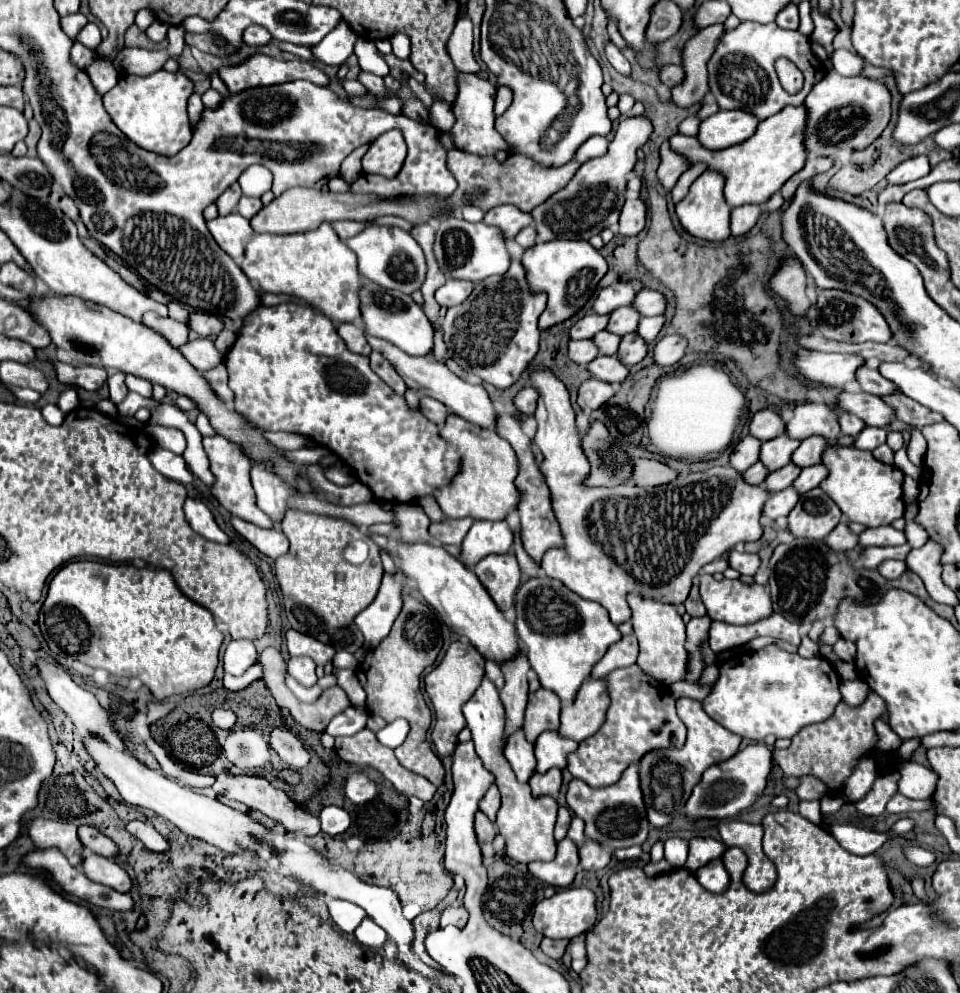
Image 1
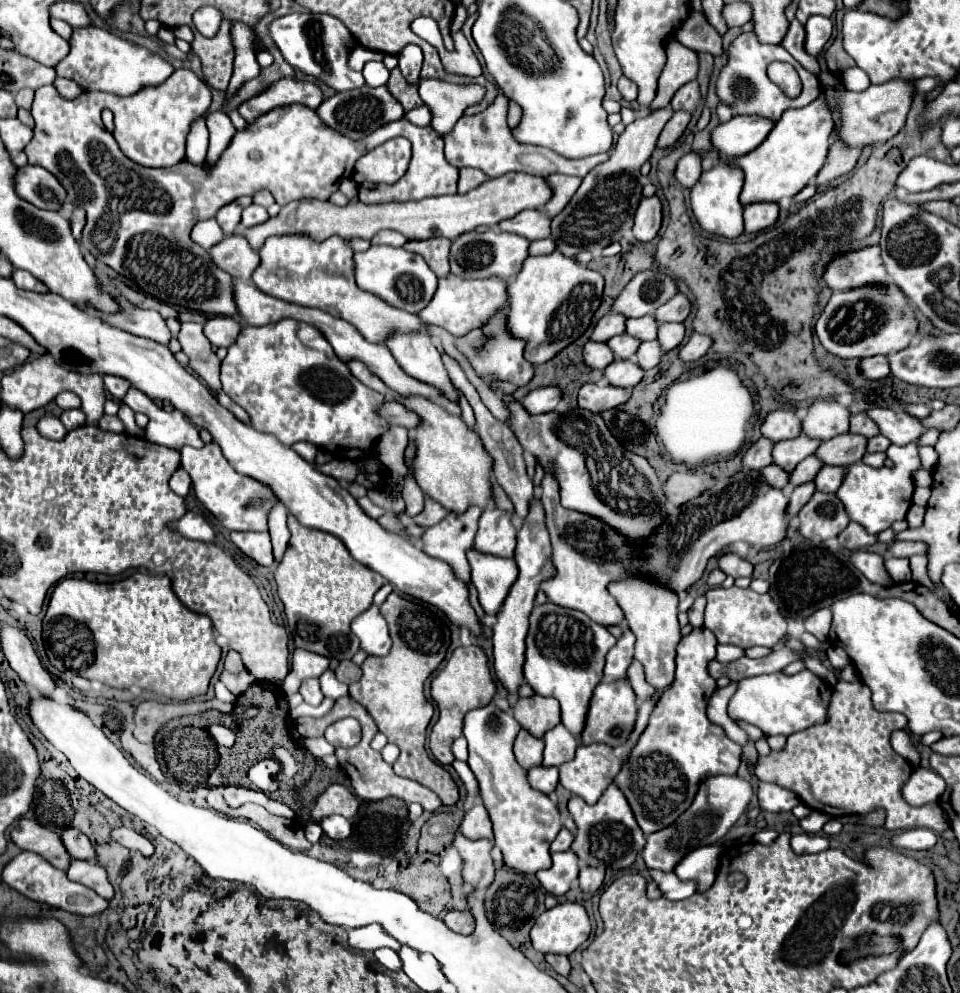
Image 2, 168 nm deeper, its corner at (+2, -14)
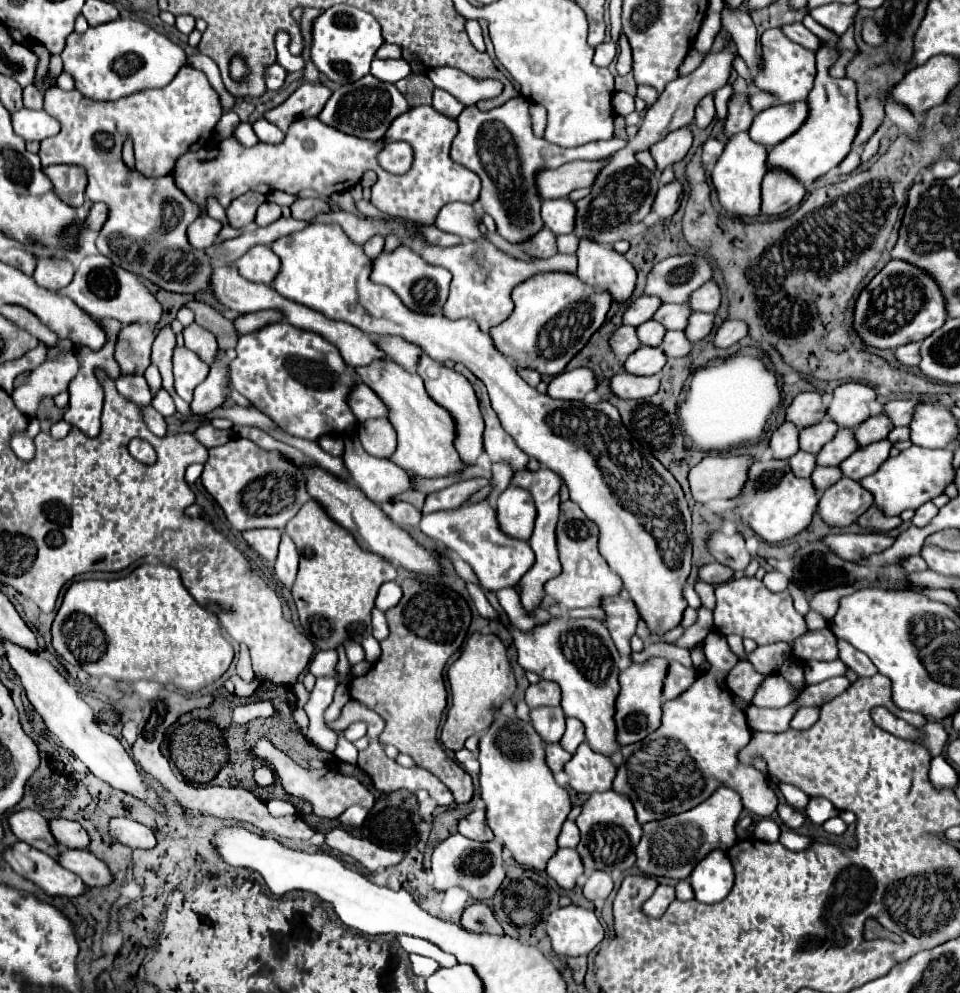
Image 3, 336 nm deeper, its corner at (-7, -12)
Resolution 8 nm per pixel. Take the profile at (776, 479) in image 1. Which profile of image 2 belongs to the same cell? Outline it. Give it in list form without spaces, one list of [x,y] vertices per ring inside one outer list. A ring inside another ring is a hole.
[[[816,454],[804,458],[804,460],[792,470],[792,474],[790,474],[792,484],[798,486],[798,484],[804,484],[804,482],[814,480],[814,478],[816,478],[816,472],[818,472],[822,466],[824,466],[824,464],[822,464],[822,460],[820,460]]]

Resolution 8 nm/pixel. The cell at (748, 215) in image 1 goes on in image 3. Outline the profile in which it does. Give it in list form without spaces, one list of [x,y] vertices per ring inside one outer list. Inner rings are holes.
[[[769,170],[761,186],[761,214],[781,216],[799,206],[805,196],[805,186],[781,170]]]

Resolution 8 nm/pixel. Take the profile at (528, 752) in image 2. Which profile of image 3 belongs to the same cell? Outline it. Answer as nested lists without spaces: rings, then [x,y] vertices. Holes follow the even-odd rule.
[[[537,708],[531,710],[531,722],[535,732],[541,736],[545,744],[555,744],[561,740],[561,734],[565,732],[565,716],[563,710],[549,710],[549,708]]]

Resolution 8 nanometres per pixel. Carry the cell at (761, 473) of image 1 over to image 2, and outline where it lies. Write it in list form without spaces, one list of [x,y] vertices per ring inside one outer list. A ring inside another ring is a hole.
[[[770,464],[762,470],[762,476],[766,478],[766,482],[774,488],[786,488],[790,482],[790,474],[784,472],[784,468],[780,468],[778,464]]]

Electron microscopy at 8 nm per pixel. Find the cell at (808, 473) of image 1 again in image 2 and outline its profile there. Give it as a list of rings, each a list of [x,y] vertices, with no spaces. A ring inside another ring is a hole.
[[[824,466],[816,476],[816,488],[820,492],[836,492],[846,476],[846,466]]]

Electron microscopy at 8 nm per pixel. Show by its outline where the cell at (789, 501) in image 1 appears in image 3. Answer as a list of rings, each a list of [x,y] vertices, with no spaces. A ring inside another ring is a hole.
[[[817,466],[817,468],[813,470],[813,474],[811,474],[811,482],[813,482],[815,490],[827,490],[827,488],[833,486],[839,478],[841,478],[839,466],[831,466],[831,468]]]

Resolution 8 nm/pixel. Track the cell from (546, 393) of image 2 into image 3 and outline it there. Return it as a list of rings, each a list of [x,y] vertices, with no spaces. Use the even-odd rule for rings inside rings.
[[[577,368],[555,376],[547,386],[547,394],[555,400],[583,400],[585,394],[591,392],[595,386],[595,374],[591,370]]]

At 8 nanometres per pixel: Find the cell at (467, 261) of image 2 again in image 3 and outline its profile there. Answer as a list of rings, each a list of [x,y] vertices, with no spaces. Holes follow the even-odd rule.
[[[541,228],[535,236],[531,236],[529,240],[517,244],[521,252],[525,252],[527,256],[533,258],[549,258],[557,254],[557,246],[555,246],[555,234]]]

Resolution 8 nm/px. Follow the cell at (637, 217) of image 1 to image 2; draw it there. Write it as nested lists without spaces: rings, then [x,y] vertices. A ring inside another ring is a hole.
[[[650,196],[650,198],[642,198],[638,210],[636,210],[636,218],[634,218],[634,236],[640,242],[650,242],[658,230],[662,226],[662,202],[658,196]]]

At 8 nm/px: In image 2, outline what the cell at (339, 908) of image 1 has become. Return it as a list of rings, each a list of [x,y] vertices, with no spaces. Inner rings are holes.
[[[370,924],[364,928],[356,928],[350,932],[350,946],[356,950],[376,950],[376,948],[392,948],[398,952],[402,946],[388,936],[384,930],[380,930],[378,924]]]

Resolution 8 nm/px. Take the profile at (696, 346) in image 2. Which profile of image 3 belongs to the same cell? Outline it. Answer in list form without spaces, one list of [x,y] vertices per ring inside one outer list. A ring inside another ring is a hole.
[[[725,320],[719,328],[717,334],[713,338],[713,346],[715,348],[729,348],[735,342],[739,342],[743,336],[747,336],[747,328],[745,322],[737,322],[737,320]]]

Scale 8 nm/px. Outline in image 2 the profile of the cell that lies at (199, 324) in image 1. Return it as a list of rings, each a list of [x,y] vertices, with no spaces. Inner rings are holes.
[[[214,316],[206,322],[204,334],[212,346],[228,348],[240,334],[240,328],[242,328],[242,324],[232,316]]]

